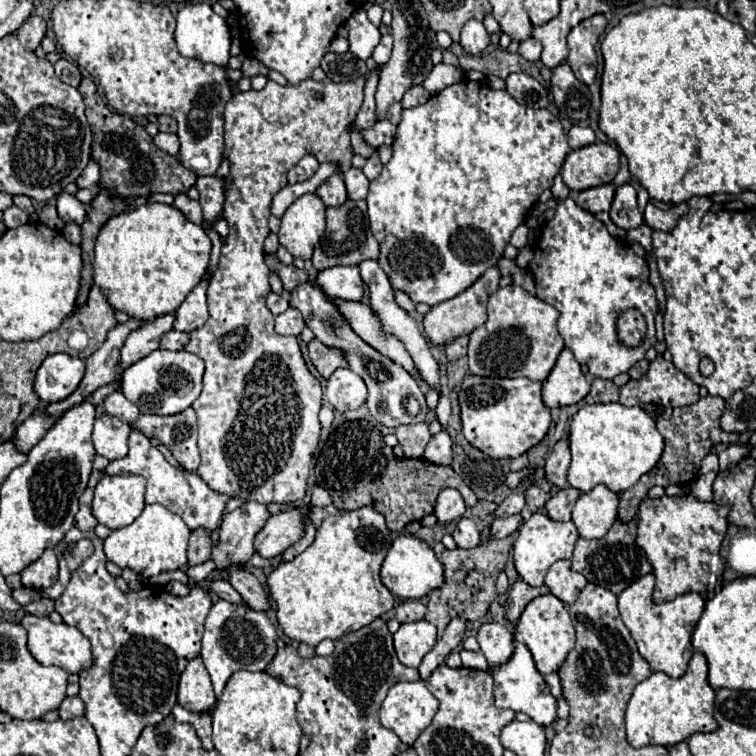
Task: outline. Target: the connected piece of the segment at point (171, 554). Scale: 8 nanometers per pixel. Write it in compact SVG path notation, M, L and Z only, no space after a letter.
M154 503L154 505L146 505L142 515L132 525L112 531L110 537L104 541L104 551L106 557L114 561L118 567L130 567L142 577L152 577L162 571L180 569L182 565L188 563L186 557L188 537L190 537L190 529L182 521L182 517Z

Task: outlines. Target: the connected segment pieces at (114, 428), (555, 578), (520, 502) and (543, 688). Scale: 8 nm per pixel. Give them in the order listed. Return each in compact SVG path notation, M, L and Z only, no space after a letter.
M112 415L98 417L92 431L96 453L110 461L124 457L128 453L128 445L126 445L128 433L130 433L130 425L120 421L118 417Z
M556 561L546 573L546 587L564 603L574 603L578 593L586 587L584 575L570 569L570 561Z
M512 491L512 493L498 505L498 509L496 509L496 517L508 517L508 515L520 513L524 505L526 505L524 493L520 493L520 491Z
M514 641L512 659L502 667L488 669L488 673L494 677L494 697L496 697L496 705L500 709L522 711L532 721L536 721L536 723L540 723L544 727L548 727L548 725L552 725L556 721L556 699L550 695L550 689L546 685L544 677L538 673L530 651L522 643Z

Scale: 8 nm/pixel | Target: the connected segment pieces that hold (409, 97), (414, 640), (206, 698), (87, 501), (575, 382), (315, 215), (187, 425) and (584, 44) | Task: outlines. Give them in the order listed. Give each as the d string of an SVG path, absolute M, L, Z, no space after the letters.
M416 85L416 87L410 87L406 93L404 93L404 97L402 97L402 107L404 109L410 109L410 107L418 107L418 105L422 105L422 103L426 103L430 99L430 93L424 89L424 87L420 87L420 85Z
M428 621L402 623L394 633L394 649L406 667L418 667L422 657L436 645L436 627Z
M194 657L184 673L180 675L180 685L178 685L178 703L194 713L208 711L216 705L216 695L212 689L210 675L202 663L200 657Z
M90 487L80 497L80 511L78 511L76 521L74 521L74 525L80 531L92 531L98 525L96 517L92 515L92 497L94 497L94 489L90 489Z
M564 349L550 371L542 381L542 401L546 407L566 407L582 401L590 393L590 383L580 371L578 361L570 349Z
M316 193L296 199L282 217L280 243L300 259L310 259L314 245L326 231L326 205Z
M188 407L182 413L170 415L170 417L162 417L162 415L140 415L138 421L132 423L132 427L140 429L146 437L156 437L160 439L172 453L172 457L188 471L196 471L200 465L200 453L196 447L196 413L192 407Z
M594 15L590 19L580 21L568 35L568 47L570 47L568 63L574 75L586 85L592 85L596 79L596 65L598 65L596 43L604 33L606 25L608 21L604 15Z

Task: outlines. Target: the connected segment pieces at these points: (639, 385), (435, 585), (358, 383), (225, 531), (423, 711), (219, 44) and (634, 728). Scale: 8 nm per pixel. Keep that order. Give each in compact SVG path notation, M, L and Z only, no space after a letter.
M658 355L650 363L648 373L640 381L630 379L620 389L620 403L626 407L644 407L648 403L682 407L692 405L698 399L698 385L688 379L688 375L678 371L672 363L668 363L662 355Z
M402 533L390 547L382 571L380 571L382 583L400 599L422 599L434 589L440 589L444 585L444 565L438 561L434 549L422 541L416 535Z
M336 369L326 385L326 397L338 411L358 409L366 403L368 389L360 375L350 369Z
M246 501L224 517L218 531L218 543L212 547L212 561L218 571L248 563L254 555L254 537L268 517L270 513L266 505L256 501Z
M404 681L390 687L380 709L380 723L394 731L402 743L414 745L436 711L438 699L426 689L424 681Z
M188 3L176 15L176 45L180 55L198 57L200 61L214 63L220 67L228 65L230 59L230 31L226 21L212 11L208 3Z
M694 653L686 673L680 679L670 679L666 673L652 673L636 685L626 707L626 739L632 747L646 745L676 745L686 741L692 733L710 733L718 725L712 717L714 689L708 685L708 665L702 653Z

